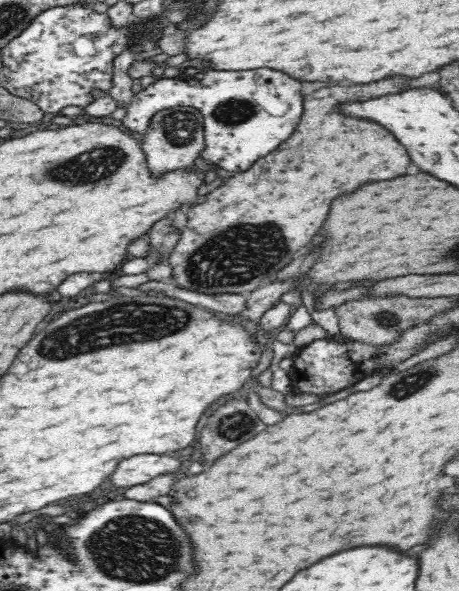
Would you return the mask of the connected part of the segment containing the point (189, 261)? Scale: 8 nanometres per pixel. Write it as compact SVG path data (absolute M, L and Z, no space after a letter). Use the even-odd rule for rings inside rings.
M394 73L392 77L386 77L378 83L370 83L370 85L352 85L352 87L344 87L344 85L334 85L334 87L324 87L324 89L318 89L310 93L310 95L304 95L303 100L303 115L299 125L295 127L294 133L284 141L281 145L278 145L278 149L274 149L270 154L258 159L256 163L245 172L240 172L234 176L225 180L219 187L202 197L201 201L197 203L192 203L186 207L186 216L188 217L188 222L181 230L181 236L178 240L177 246L171 251L169 255L169 262L173 267L173 277L172 281L180 287L186 289L191 289L192 291L198 291L200 293L205 293L206 295L218 294L218 293L239 293L245 295L251 291L254 291L260 285L267 282L270 277L276 277L276 273L280 269L284 269L294 253L298 249L302 249L306 243L310 243L314 239L314 235L322 229L318 225L324 225L326 217L328 217L328 209L330 209L330 203L342 195L342 193L350 193L354 191L358 185L362 185L364 181L370 181L370 179L394 179L394 177L402 177L406 175L406 169L410 165L410 157L406 153L406 149L398 143L396 136L388 131L384 126L378 127L378 123L374 121L368 121L368 119L354 119L350 116L348 119L346 117L340 117L340 109L344 109L344 101L370 101L370 99L378 99L378 97L384 97L384 95L396 95L396 93L402 93L402 91L408 91L409 89L422 89L414 88L411 86L412 80L416 77L407 77L407 75L398 75Z

